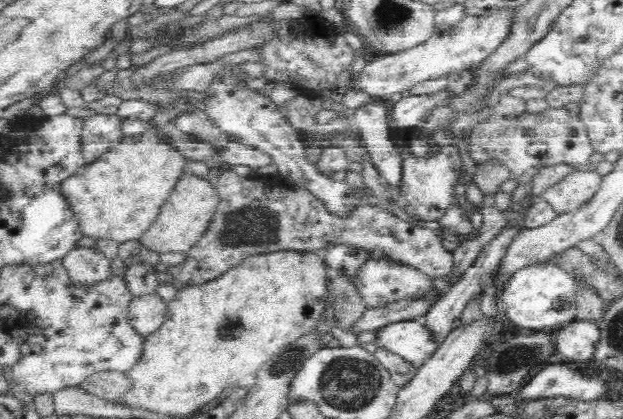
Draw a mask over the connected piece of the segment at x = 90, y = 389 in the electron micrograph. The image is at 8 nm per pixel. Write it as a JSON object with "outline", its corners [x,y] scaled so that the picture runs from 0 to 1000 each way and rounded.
{"outline":[[[159,885],[141,897],[125,924],[140,940],[185,955],[202,938],[210,912],[194,885]]]}

